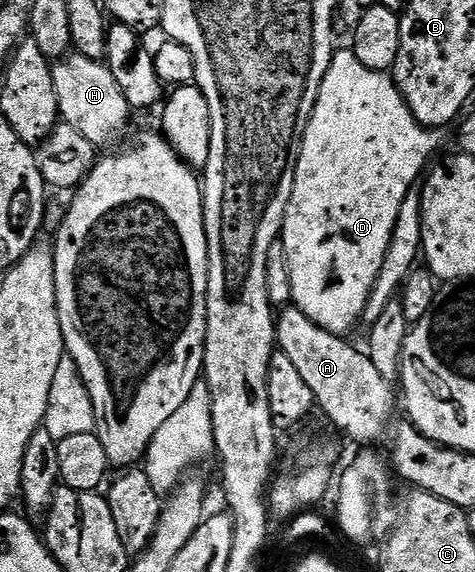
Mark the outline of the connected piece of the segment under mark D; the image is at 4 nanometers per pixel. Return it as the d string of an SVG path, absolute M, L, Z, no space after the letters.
M352 51L335 52L332 63L324 75L324 83L318 92L316 107L312 111L310 122L302 136L302 146L296 163L296 175L292 183L292 199L288 199L288 207L280 234L280 240L284 243L288 255L293 304L300 311L304 311L304 315L308 315L308 319L312 319L312 323L316 323L321 329L327 329L329 333L346 335L357 321L363 320L370 292L380 275L380 267L384 267L384 255L388 251L388 243L392 239L392 231L396 227L396 215L400 215L400 203L404 203L404 195L408 195L408 191L414 185L419 184L424 170L431 164L432 158L435 156L433 153L437 151L438 144L442 141L442 135L441 132L426 128L415 119L408 103L402 98L398 84L394 82L394 78L389 72L381 73L364 67L364 63L360 63L360 59L356 59L356 55Z

